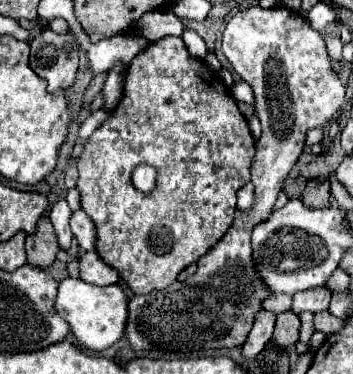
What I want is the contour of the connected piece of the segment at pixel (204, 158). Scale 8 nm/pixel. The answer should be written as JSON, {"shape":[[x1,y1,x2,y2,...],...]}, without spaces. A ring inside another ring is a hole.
{"shape":[[167,36,161,38,159,42,151,42,143,52,139,52,131,64,127,66,127,76,125,76,125,84,123,84,123,98,117,104,115,110,111,110,111,114,107,116,107,120,91,134,91,138,85,142,81,156,75,160,75,166,79,170,79,180,77,180,77,188,81,194,81,208,91,216,91,220,97,226,97,254,119,272,121,280,135,292,135,294,149,294,151,290,161,290,167,288,169,284,173,284,179,276,181,270,185,270,189,264,197,262,211,246,217,244,219,238,223,238,223,234,229,230,233,216,235,216,235,194,239,188,243,188,249,182,249,168,255,156,255,140,251,136,249,124,243,118,243,114,237,108,235,98,229,94,229,88,225,86,225,82,221,82,219,72,211,70,203,60,193,58,187,50,187,46,183,44,181,38,177,36],[145,162,153,162,153,168,157,172,157,186,153,188,153,192,145,194,141,190,137,190,133,186,131,174,139,164]]}

